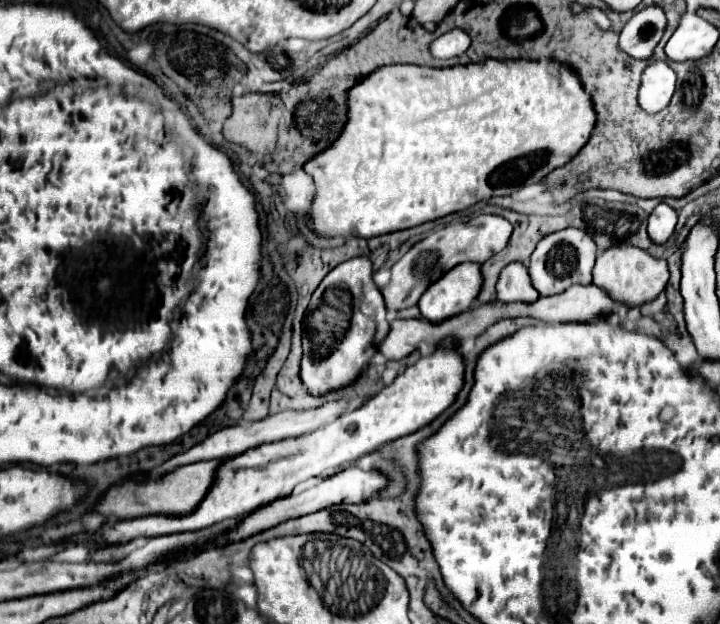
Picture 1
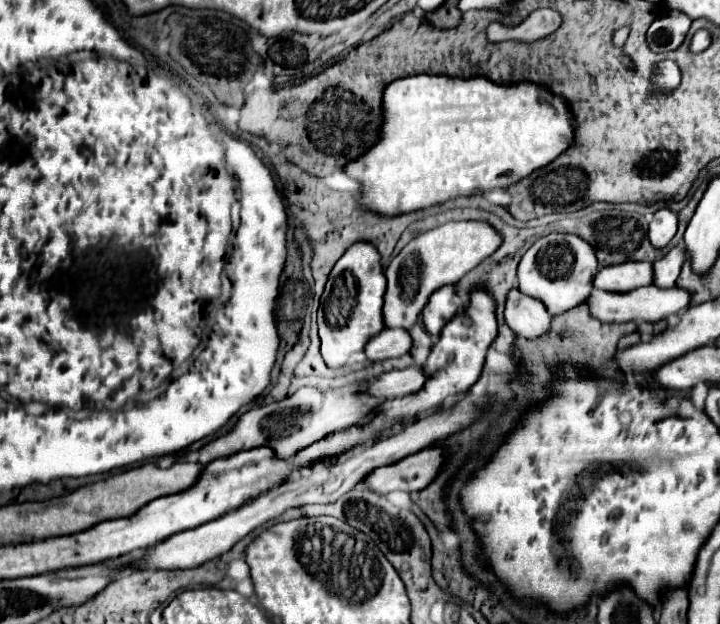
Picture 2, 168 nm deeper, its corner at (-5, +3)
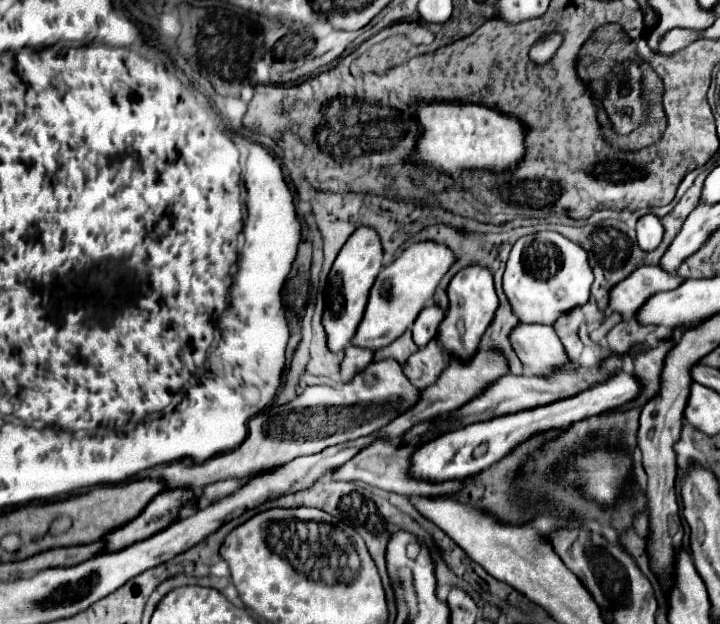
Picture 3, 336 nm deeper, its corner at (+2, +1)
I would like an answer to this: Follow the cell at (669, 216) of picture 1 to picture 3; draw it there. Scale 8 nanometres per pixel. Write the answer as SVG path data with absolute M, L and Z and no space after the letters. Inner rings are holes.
M652 213L640 217L636 231L638 231L638 245L644 251L654 251L662 243L664 227L662 227L662 221Z

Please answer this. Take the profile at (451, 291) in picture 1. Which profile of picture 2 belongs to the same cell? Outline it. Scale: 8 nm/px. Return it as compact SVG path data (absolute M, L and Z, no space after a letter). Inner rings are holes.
M445 285L443 289L435 291L429 297L429 303L423 309L423 325L431 337L439 337L445 323L451 321L451 317L455 317L457 307L451 301L453 293L455 293L453 285Z

